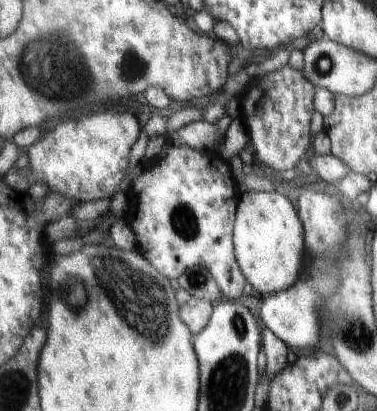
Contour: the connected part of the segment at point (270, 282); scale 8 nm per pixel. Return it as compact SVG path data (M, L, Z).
M246 192L240 200L238 220L233 225L235 256L246 281L262 297L291 288L299 279L306 245L301 219L286 196L270 192Z

